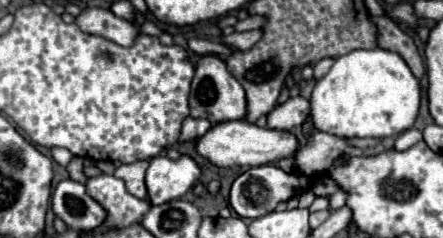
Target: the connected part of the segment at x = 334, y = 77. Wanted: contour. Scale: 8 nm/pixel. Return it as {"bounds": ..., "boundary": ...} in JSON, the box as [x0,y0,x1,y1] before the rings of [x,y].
{"bounds":[310,50,420,138],"boundary":[[[352,50],[338,56],[330,72],[316,82],[310,106],[312,122],[322,132],[342,138],[386,138],[412,128],[420,110],[420,82],[390,50]]]}

